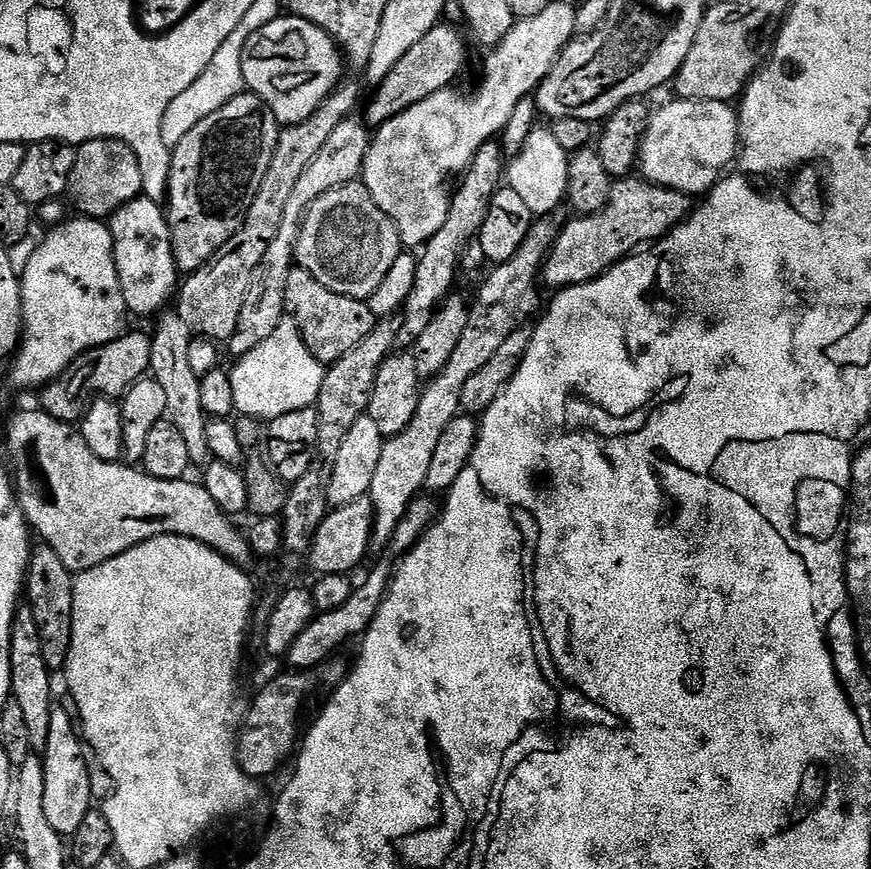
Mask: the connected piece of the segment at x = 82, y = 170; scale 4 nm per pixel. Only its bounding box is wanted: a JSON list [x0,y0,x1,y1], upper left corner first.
[67,140,142,221]

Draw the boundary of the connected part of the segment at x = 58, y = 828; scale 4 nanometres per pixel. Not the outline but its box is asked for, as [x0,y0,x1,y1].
[42,698,92,837]

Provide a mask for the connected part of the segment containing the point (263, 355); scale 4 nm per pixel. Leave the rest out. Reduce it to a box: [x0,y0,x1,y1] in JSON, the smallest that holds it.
[230,318,325,422]

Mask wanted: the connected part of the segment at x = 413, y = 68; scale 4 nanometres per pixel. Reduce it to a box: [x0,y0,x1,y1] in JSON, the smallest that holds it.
[366,22,468,126]

